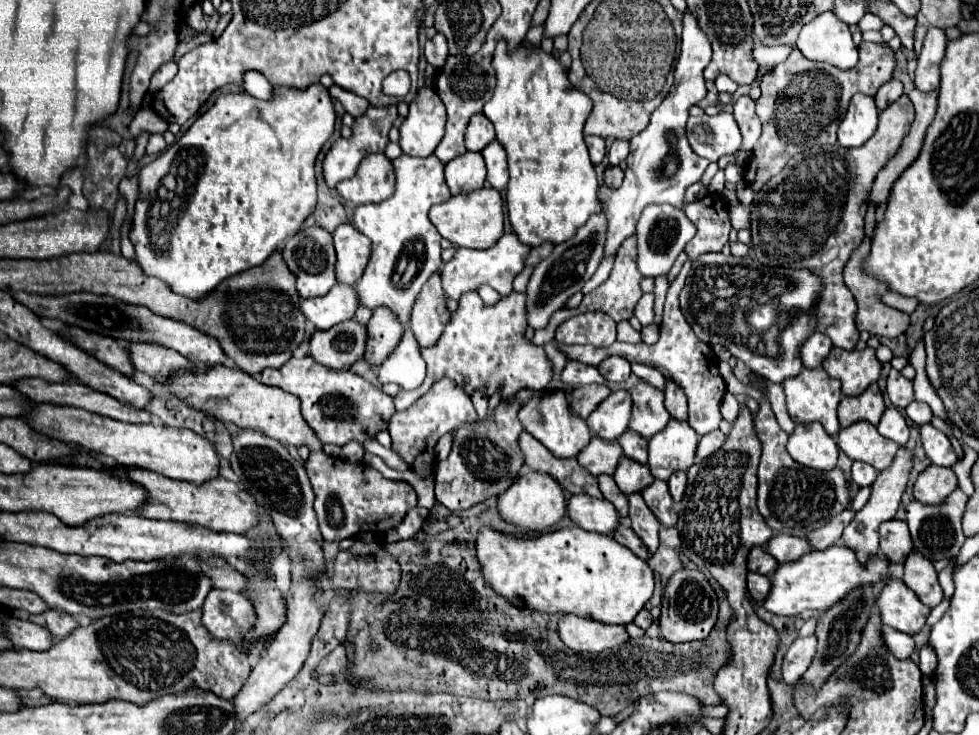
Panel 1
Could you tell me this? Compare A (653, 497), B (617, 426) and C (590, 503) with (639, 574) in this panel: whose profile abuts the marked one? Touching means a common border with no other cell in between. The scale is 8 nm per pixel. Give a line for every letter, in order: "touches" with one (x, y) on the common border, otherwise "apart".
A: apart
B: apart
C: touches (592, 531)

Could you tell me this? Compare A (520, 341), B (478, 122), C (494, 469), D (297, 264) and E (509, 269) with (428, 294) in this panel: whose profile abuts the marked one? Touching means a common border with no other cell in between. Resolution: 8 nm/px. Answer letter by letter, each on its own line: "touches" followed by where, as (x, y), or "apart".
A: touches (440, 334)
B: apart
C: apart
D: apart
E: touches (441, 284)

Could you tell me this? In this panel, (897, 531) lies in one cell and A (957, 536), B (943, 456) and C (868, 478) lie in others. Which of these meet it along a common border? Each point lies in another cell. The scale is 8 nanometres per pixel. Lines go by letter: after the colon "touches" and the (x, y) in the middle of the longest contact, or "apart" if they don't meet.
A: touches (909, 534)
B: apart
C: apart

